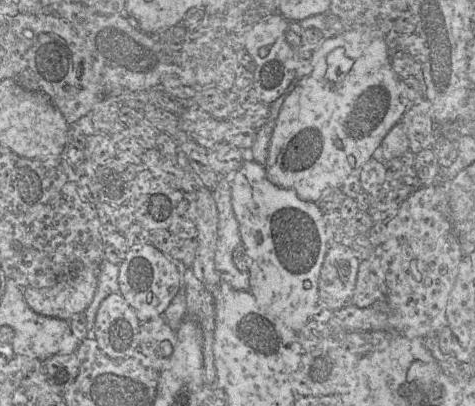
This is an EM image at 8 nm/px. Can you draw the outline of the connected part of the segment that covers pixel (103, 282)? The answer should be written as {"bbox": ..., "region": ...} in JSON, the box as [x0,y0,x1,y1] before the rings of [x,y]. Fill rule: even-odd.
{"bbox":[84,260,119,333],"region":[[[103,260],[98,270],[98,283],[92,302],[84,311],[89,333],[93,333],[96,311],[110,294],[119,292],[119,265]]]}

